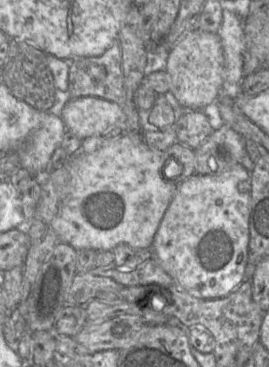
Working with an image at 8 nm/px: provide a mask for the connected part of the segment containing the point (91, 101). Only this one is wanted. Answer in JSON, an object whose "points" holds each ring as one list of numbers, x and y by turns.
{"points":[[94,96,69,99,61,115,66,130,79,139,102,135,110,128,126,125,123,108,116,103]]}

